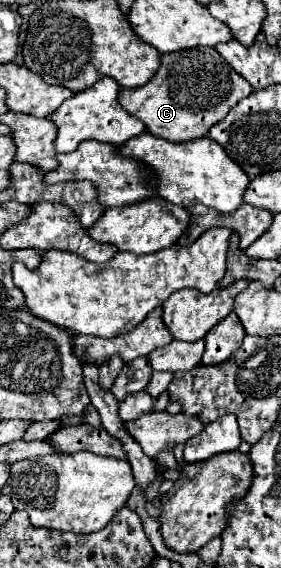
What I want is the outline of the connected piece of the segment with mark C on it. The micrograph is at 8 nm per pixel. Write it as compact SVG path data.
M194 47L162 55L156 75L142 87L122 89L120 103L130 115L138 117L152 135L172 143L186 143L206 137L210 127L222 121L228 111L252 91L252 85L228 67L214 47Z

